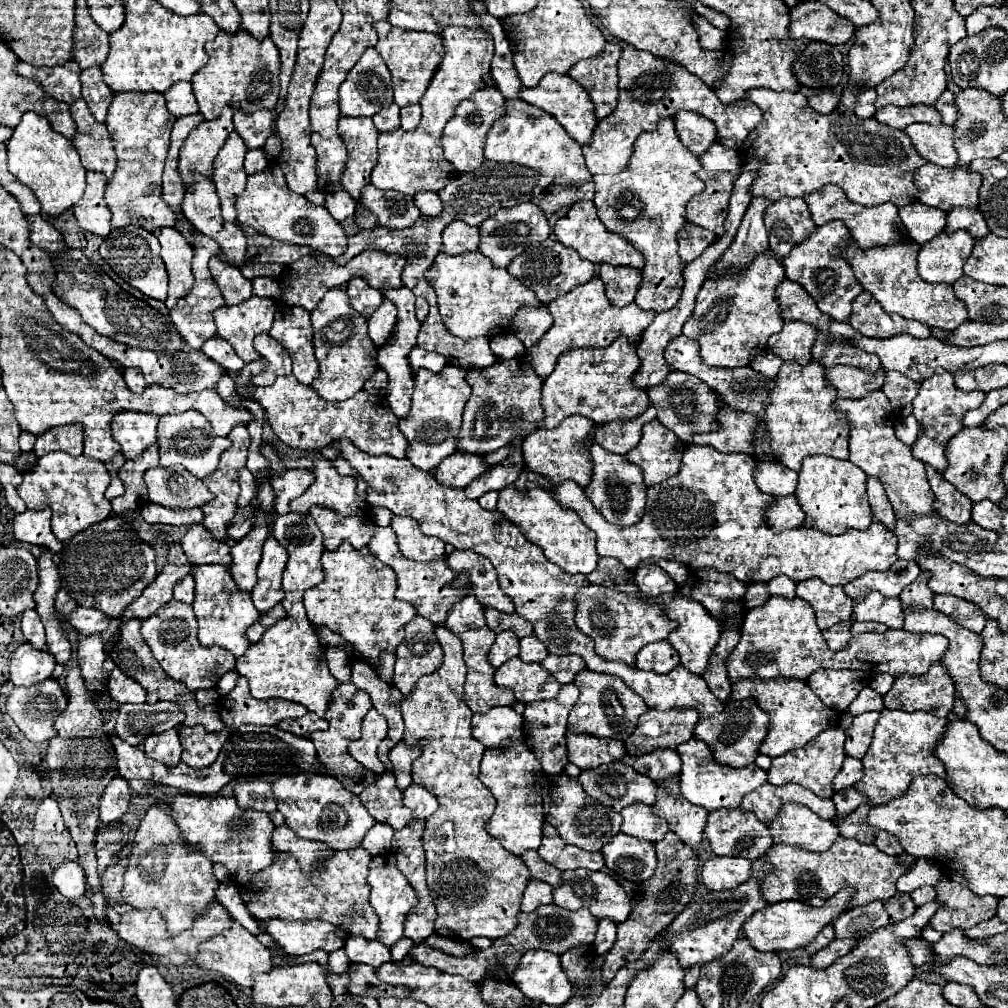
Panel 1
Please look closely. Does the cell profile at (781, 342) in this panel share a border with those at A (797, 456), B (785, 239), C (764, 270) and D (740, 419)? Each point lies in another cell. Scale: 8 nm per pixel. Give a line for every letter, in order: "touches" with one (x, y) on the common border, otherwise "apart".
A: touches (797, 363)
B: apart
C: touches (774, 334)
D: apart

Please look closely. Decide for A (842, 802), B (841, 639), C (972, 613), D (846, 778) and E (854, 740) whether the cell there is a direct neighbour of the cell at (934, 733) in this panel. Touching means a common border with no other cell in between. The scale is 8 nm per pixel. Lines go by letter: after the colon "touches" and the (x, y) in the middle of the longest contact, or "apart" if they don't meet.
A: touches (861, 793)
B: apart
C: apart
D: touches (862, 773)
E: touches (872, 736)

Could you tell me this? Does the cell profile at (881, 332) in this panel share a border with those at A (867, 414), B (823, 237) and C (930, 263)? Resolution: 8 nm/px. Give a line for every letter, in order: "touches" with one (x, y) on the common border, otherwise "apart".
A: apart
B: touches (852, 306)
C: apart

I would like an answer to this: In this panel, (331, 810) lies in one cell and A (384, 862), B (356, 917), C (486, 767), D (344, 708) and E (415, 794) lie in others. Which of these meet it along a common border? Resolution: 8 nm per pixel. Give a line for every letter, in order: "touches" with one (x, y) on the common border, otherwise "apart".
A: apart
B: touches (347, 849)
C: apart
D: touches (340, 782)
E: apart

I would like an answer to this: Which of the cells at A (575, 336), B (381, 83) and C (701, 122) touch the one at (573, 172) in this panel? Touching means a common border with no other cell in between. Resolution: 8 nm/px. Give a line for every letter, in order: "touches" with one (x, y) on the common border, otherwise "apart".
A: apart
B: apart
C: apart

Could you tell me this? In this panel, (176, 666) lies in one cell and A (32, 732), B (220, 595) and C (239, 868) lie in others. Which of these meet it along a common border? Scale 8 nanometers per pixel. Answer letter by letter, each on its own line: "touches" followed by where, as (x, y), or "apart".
A: apart
B: touches (208, 646)
C: apart

